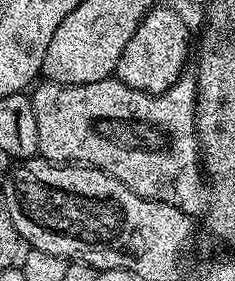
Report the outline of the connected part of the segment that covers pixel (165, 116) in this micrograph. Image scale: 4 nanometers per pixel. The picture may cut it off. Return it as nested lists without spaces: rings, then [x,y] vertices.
[[[191,75],[181,76],[174,86],[155,94],[141,92],[115,78],[89,84],[43,83],[37,83],[30,92],[38,125],[38,153],[43,159],[53,164],[101,168],[142,198],[166,202],[193,218],[207,213],[209,185],[202,171],[200,139],[196,137],[196,81]]]

